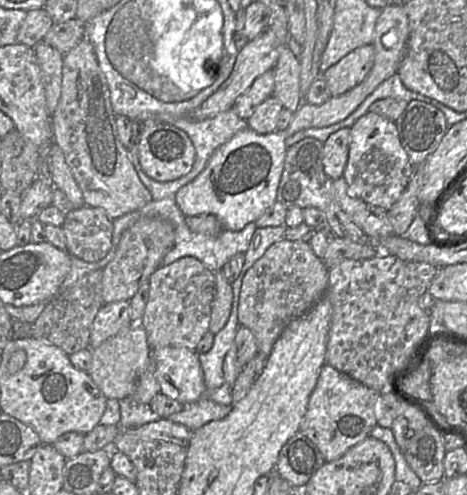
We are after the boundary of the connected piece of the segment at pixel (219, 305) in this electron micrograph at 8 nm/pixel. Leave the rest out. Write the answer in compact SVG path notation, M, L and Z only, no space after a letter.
M222 269L214 272L215 292L212 301L212 311L209 330L217 334L227 323L233 302L231 283L226 279Z

